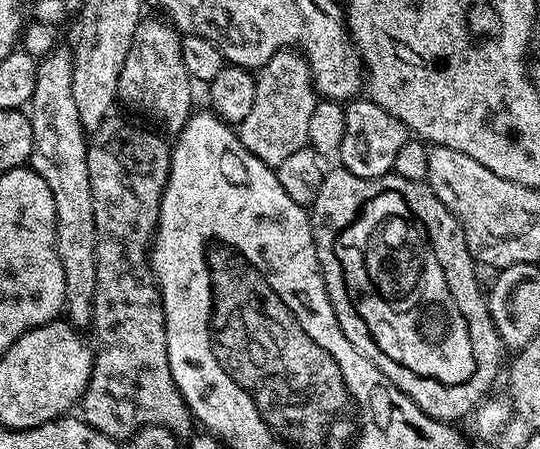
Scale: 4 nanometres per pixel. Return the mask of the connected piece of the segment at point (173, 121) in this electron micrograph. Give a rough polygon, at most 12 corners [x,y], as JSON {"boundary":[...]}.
{"boundary":[[145,17],[118,98],[175,136],[194,113],[181,35]]}

